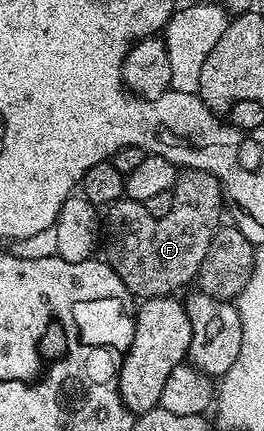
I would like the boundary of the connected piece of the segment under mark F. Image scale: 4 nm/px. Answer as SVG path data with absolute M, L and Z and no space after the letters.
M199 167L183 170L174 180L172 209L165 217L152 218L137 199L120 198L104 211L105 262L139 300L174 295L198 278L198 270L212 245L222 219L224 194L221 181Z

